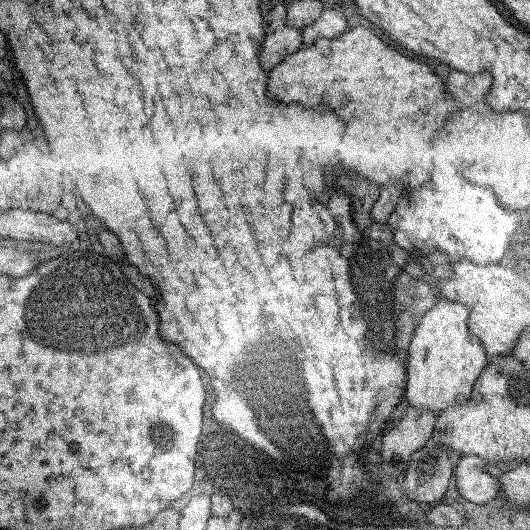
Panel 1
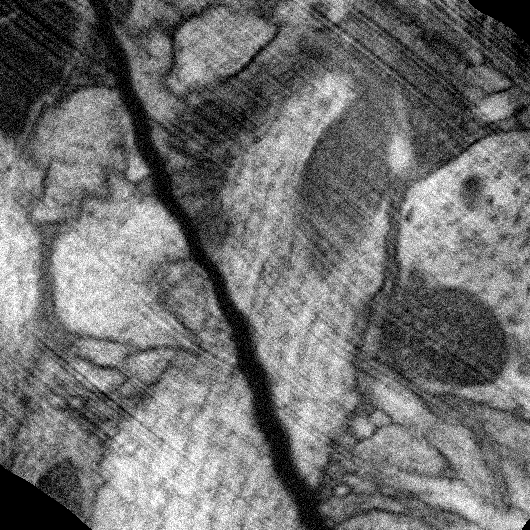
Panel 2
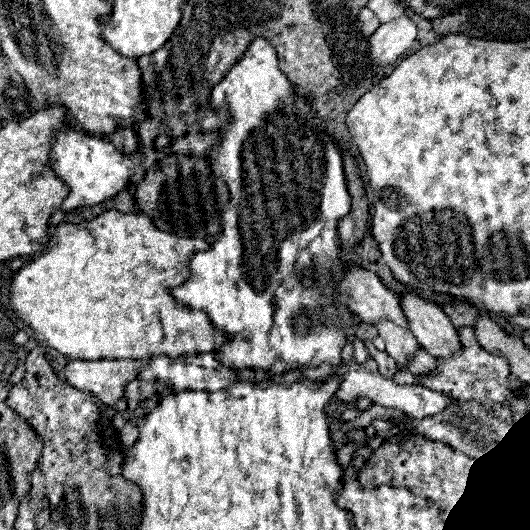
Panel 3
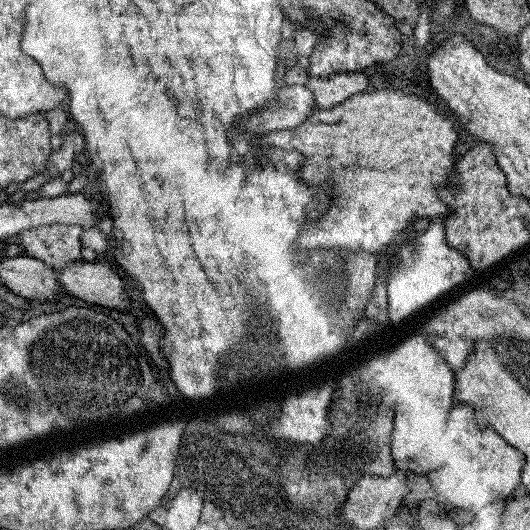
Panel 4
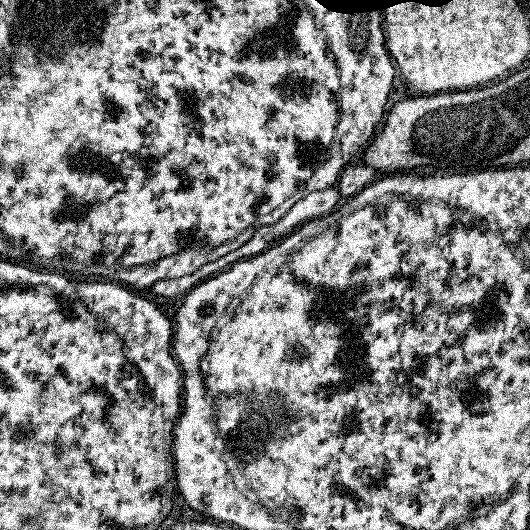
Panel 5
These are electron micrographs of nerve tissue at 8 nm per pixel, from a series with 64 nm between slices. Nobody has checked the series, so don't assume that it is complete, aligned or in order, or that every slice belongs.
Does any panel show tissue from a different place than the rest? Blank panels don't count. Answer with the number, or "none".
5

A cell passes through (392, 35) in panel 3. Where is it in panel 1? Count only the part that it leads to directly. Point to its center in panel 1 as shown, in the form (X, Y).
(194, 517)

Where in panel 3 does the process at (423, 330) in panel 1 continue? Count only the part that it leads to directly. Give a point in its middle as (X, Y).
(148, 3)

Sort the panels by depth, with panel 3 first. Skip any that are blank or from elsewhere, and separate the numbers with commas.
3, 4, 2, 1

